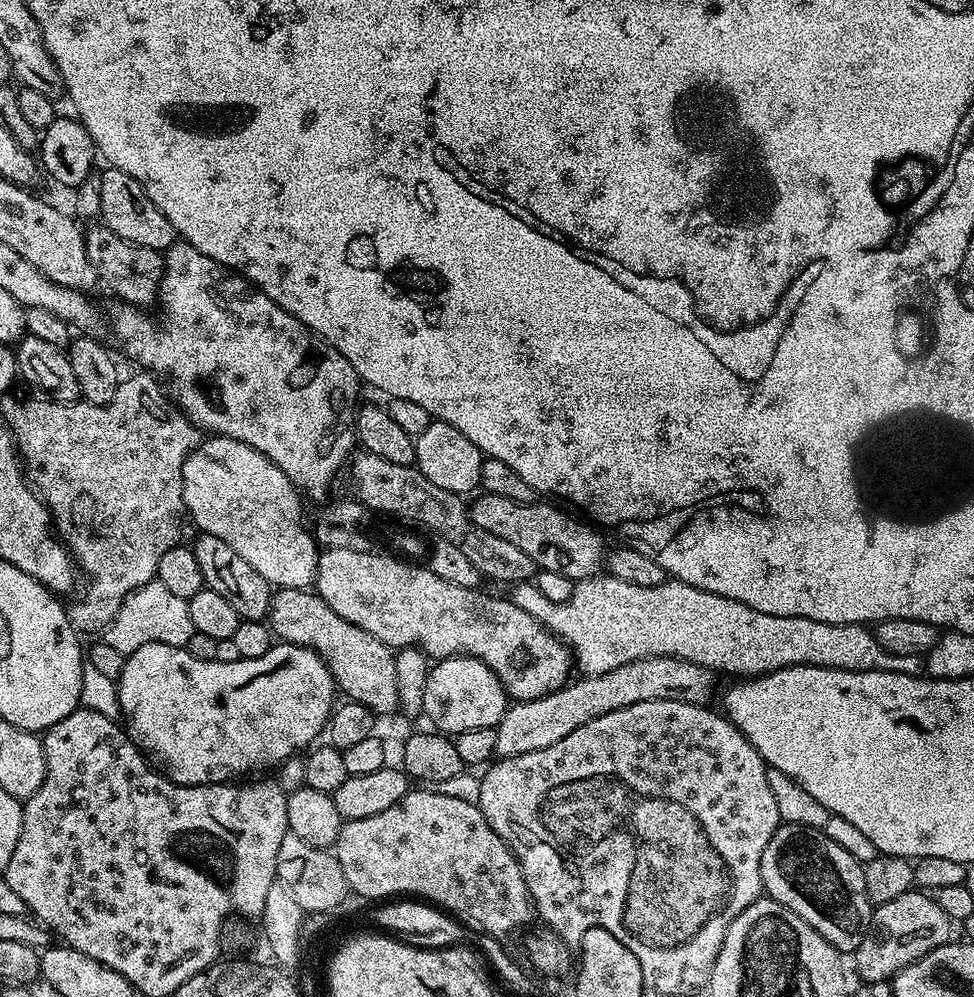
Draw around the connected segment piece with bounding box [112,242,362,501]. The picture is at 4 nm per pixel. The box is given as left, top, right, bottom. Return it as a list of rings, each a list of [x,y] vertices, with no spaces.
[[[183,242],[171,244],[164,256],[164,277],[160,283],[158,304],[158,309],[160,308],[161,314],[164,315],[160,324],[156,324],[154,317],[144,313],[147,311],[136,306],[120,306],[120,309],[113,314],[112,332],[116,335],[117,342],[124,347],[125,354],[130,359],[137,360],[140,363],[137,365],[141,369],[151,370],[156,374],[165,372],[168,375],[167,383],[170,385],[171,395],[191,424],[208,434],[229,436],[235,440],[246,442],[246,446],[250,446],[261,452],[266,458],[270,458],[270,462],[274,462],[274,466],[278,466],[278,470],[282,470],[282,474],[286,474],[286,478],[290,478],[292,485],[305,497],[313,496],[314,499],[323,501],[325,499],[323,496],[327,494],[328,487],[331,486],[332,479],[335,478],[336,471],[340,468],[340,456],[346,455],[345,457],[347,457],[353,451],[351,448],[354,446],[356,448],[358,444],[354,416],[352,412],[348,413],[348,408],[355,409],[357,407],[356,395],[359,394],[360,388],[362,389],[362,381],[357,376],[354,366],[350,366],[350,362],[346,362],[346,358],[342,358],[342,354],[338,354],[338,350],[334,350],[334,346],[327,344],[321,336],[309,330],[302,321],[291,316],[282,306],[278,306],[265,292],[259,291],[253,284],[249,284],[241,273],[225,268],[223,264],[214,262],[214,258],[202,254],[194,246]]]

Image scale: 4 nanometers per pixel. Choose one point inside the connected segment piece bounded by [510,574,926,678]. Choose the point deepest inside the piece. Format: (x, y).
(606, 622)

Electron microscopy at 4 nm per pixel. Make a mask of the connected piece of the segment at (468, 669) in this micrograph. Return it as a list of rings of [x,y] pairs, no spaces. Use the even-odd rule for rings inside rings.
[[[457,654],[431,665],[423,715],[432,719],[431,727],[445,734],[455,734],[475,728],[495,728],[510,707],[510,697],[502,682],[478,658]]]

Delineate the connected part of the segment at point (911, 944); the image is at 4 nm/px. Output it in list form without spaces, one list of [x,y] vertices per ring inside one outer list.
[[[913,890],[894,898],[894,902],[875,905],[868,932],[854,953],[859,979],[891,981],[906,966],[949,943],[952,928],[953,921],[942,914],[942,906],[924,890]]]

